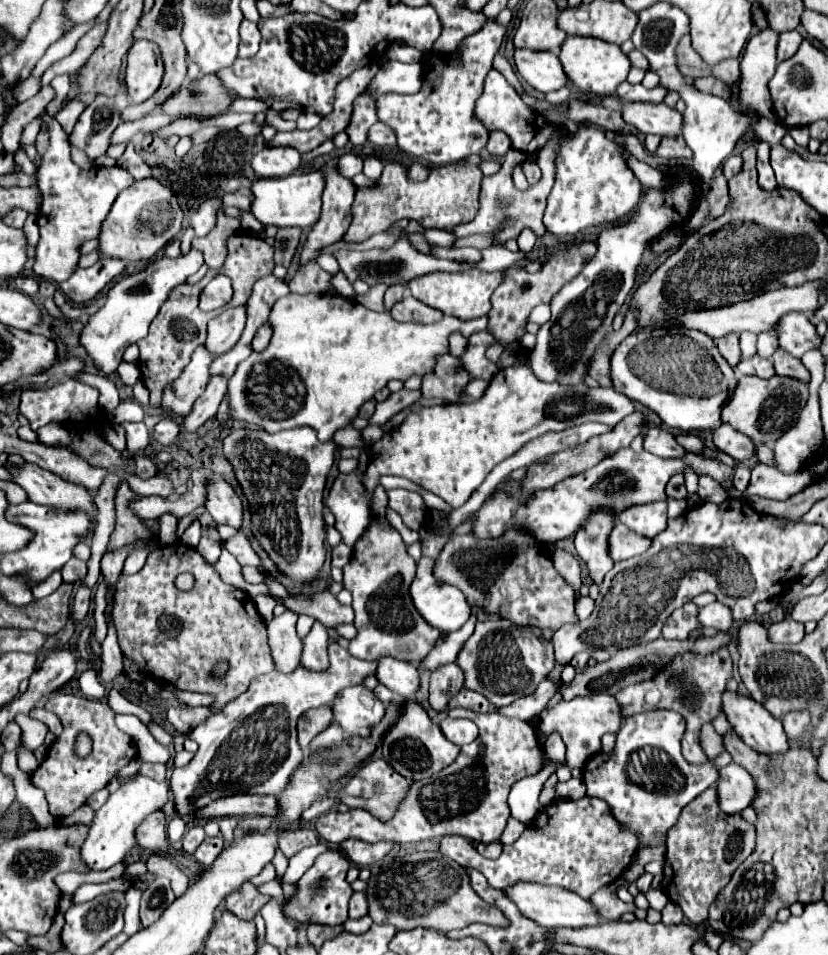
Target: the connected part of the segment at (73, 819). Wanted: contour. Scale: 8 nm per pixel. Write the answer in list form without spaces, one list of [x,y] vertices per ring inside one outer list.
[[[84,804],[83,806],[79,807],[72,815],[63,818],[61,822],[68,826],[73,824],[83,824],[89,826],[94,818],[94,814],[94,810],[87,804]]]

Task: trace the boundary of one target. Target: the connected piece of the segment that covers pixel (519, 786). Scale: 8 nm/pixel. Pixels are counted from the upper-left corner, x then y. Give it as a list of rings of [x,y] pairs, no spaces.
[[[550,761],[537,776],[527,776],[527,778],[513,784],[511,794],[509,794],[509,806],[511,806],[513,818],[517,818],[523,824],[529,824],[539,814],[539,810],[541,810],[541,806],[537,802],[539,792],[543,788],[545,780],[564,764]]]

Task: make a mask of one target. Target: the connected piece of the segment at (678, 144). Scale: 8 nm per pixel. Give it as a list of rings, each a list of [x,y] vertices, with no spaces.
[[[663,138],[655,156],[661,156],[661,158],[685,158],[685,160],[691,160],[693,152],[689,150],[689,146],[685,144],[683,138]]]

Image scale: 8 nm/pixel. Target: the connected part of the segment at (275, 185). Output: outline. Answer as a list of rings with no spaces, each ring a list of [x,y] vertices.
[[[315,170],[307,174],[291,174],[287,178],[259,178],[251,184],[253,200],[249,212],[267,228],[267,226],[297,226],[309,228],[317,222],[321,210],[321,192],[325,188],[325,174]]]

